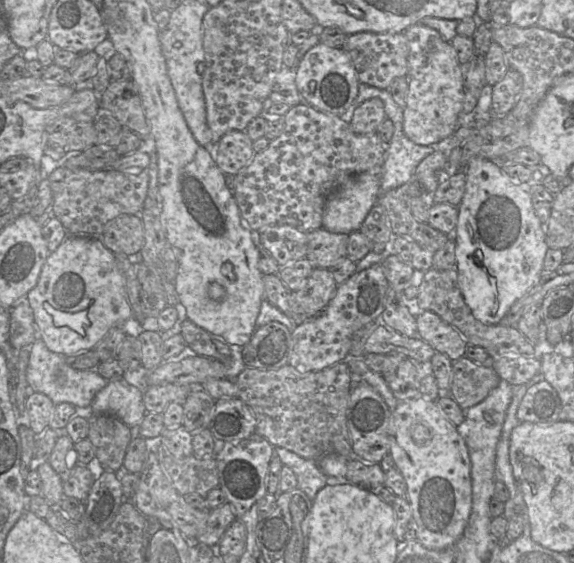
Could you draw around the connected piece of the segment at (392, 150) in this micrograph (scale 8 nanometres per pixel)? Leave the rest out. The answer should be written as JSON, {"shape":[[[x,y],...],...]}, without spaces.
{"shape":[[[359,83],[358,91],[354,106],[360,105],[362,102],[370,99],[378,98],[383,102],[386,117],[389,118],[394,126],[393,135],[386,146],[385,159],[380,175],[380,193],[385,193],[392,189],[398,188],[403,184],[414,179],[415,170],[419,163],[428,155],[434,152],[432,146],[417,145],[412,142],[403,132],[403,109],[400,108],[392,99],[387,90],[372,87],[366,84]]]}

